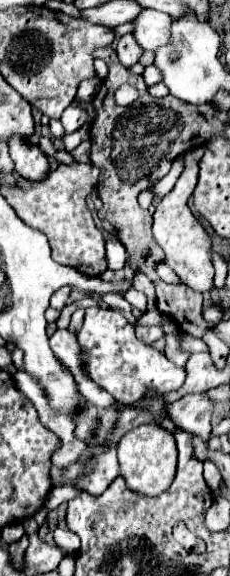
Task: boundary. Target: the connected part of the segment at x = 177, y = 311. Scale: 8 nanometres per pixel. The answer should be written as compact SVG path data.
M165 285L157 287L157 309L169 315L181 329L189 331L195 337L203 337L207 331L207 323L201 317L203 295L195 293L189 287Z

